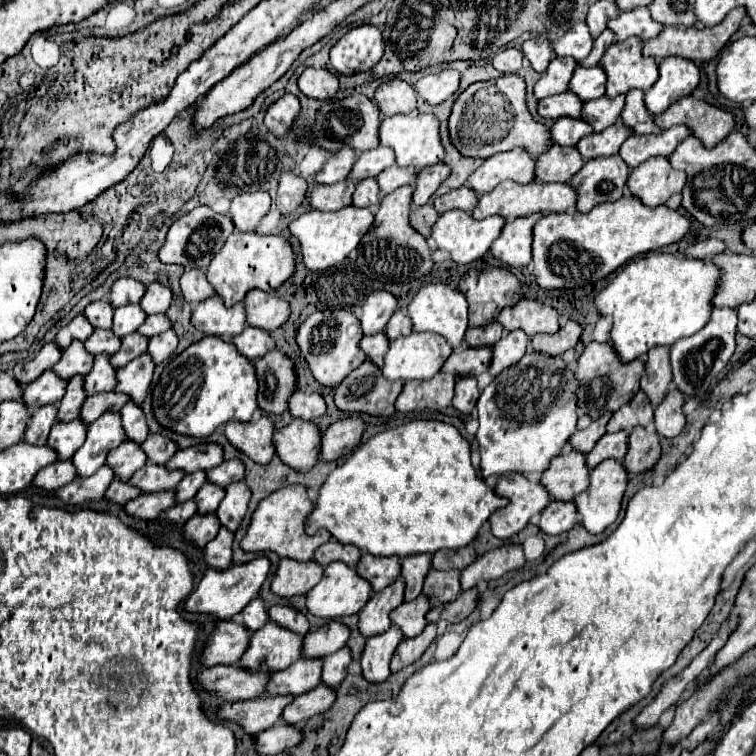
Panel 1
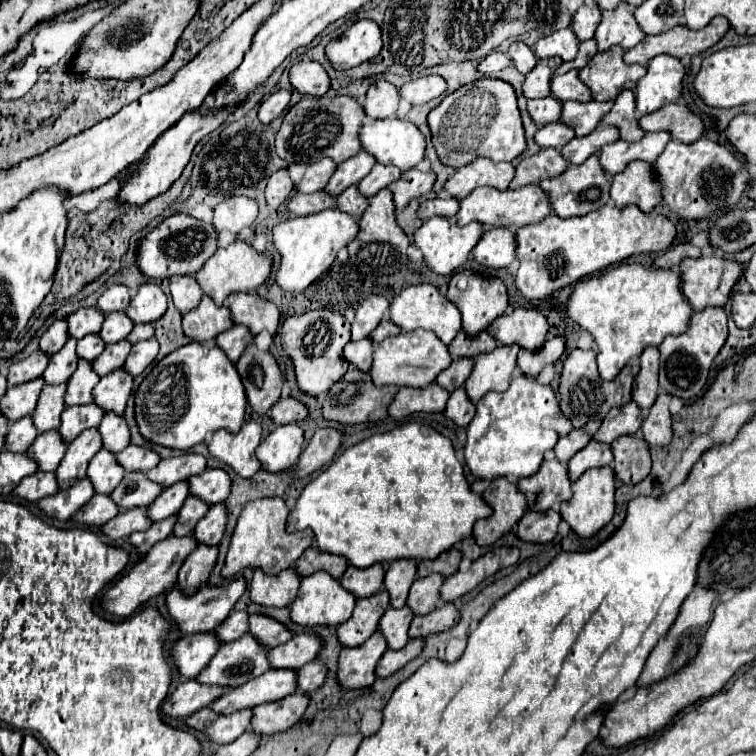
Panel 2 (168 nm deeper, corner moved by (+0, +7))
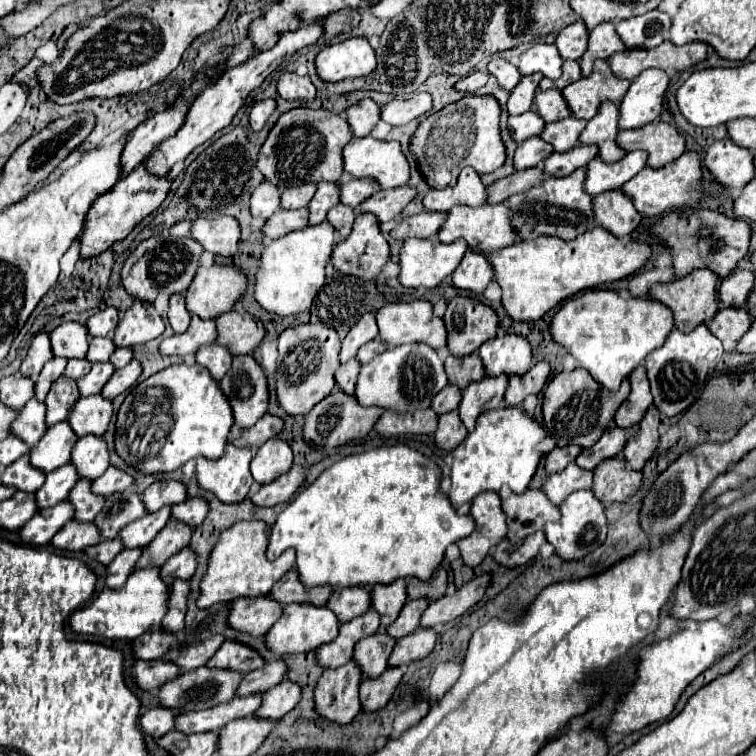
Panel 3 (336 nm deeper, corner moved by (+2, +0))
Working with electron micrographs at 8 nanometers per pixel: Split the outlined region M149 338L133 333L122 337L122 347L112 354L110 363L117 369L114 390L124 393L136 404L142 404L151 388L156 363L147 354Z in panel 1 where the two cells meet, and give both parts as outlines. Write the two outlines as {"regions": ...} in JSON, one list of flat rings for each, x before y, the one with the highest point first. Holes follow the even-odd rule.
{"regions":[[[139,333,127,334,125,337,122,337,122,347,119,347,118,352,111,355,110,363,116,369,123,368,134,358,147,353,148,346,148,337,143,337]],[[147,353,134,358,123,368,117,369,115,392,128,394,133,402,142,404,151,388,152,375,156,366]]]}

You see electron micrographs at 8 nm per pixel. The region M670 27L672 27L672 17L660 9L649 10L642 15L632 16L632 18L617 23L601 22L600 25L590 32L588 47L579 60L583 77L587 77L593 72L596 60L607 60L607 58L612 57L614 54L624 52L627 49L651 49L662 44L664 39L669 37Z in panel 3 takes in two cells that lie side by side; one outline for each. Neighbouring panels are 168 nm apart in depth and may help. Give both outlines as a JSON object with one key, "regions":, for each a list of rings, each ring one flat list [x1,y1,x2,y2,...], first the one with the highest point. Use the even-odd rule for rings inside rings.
{"regions":[[[660,9,649,10,642,15,617,22,615,26,627,49,651,49,669,37,672,17]],[[601,22,590,32,588,47,579,60,583,77,587,77,593,72,596,60,607,60,614,54,626,50,627,46,624,44,623,38,620,38,620,35,616,32,615,23]]]}

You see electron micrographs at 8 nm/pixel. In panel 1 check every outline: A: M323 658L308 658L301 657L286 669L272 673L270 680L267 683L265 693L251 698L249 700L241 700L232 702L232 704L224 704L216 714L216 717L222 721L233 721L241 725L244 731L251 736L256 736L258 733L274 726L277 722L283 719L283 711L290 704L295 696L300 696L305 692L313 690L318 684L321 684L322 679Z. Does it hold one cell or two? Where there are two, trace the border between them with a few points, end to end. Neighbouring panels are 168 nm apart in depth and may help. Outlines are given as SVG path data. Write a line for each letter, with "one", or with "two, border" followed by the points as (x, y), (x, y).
A: two, border (264, 694), (290, 694), (294, 697)

